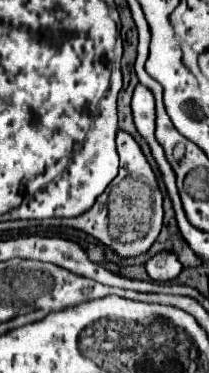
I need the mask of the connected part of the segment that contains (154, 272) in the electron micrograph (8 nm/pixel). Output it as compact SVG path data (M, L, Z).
M158 253L154 255L148 263L146 263L146 273L152 281L156 283L166 283L178 277L178 273L182 271L182 265L178 261L178 257L174 253Z

